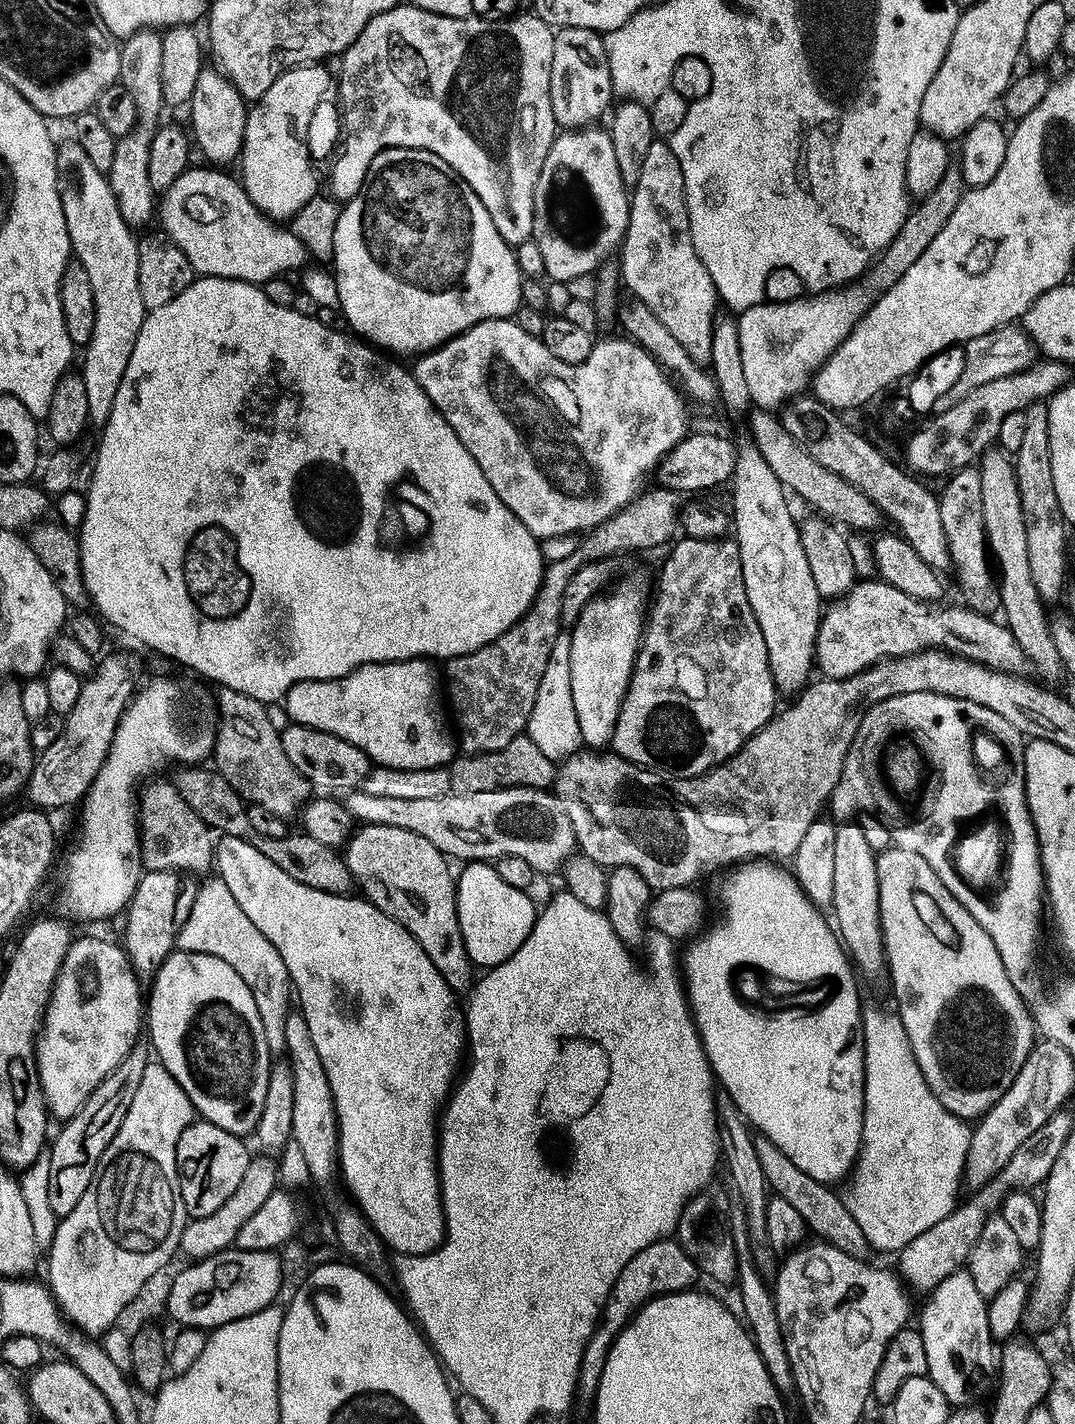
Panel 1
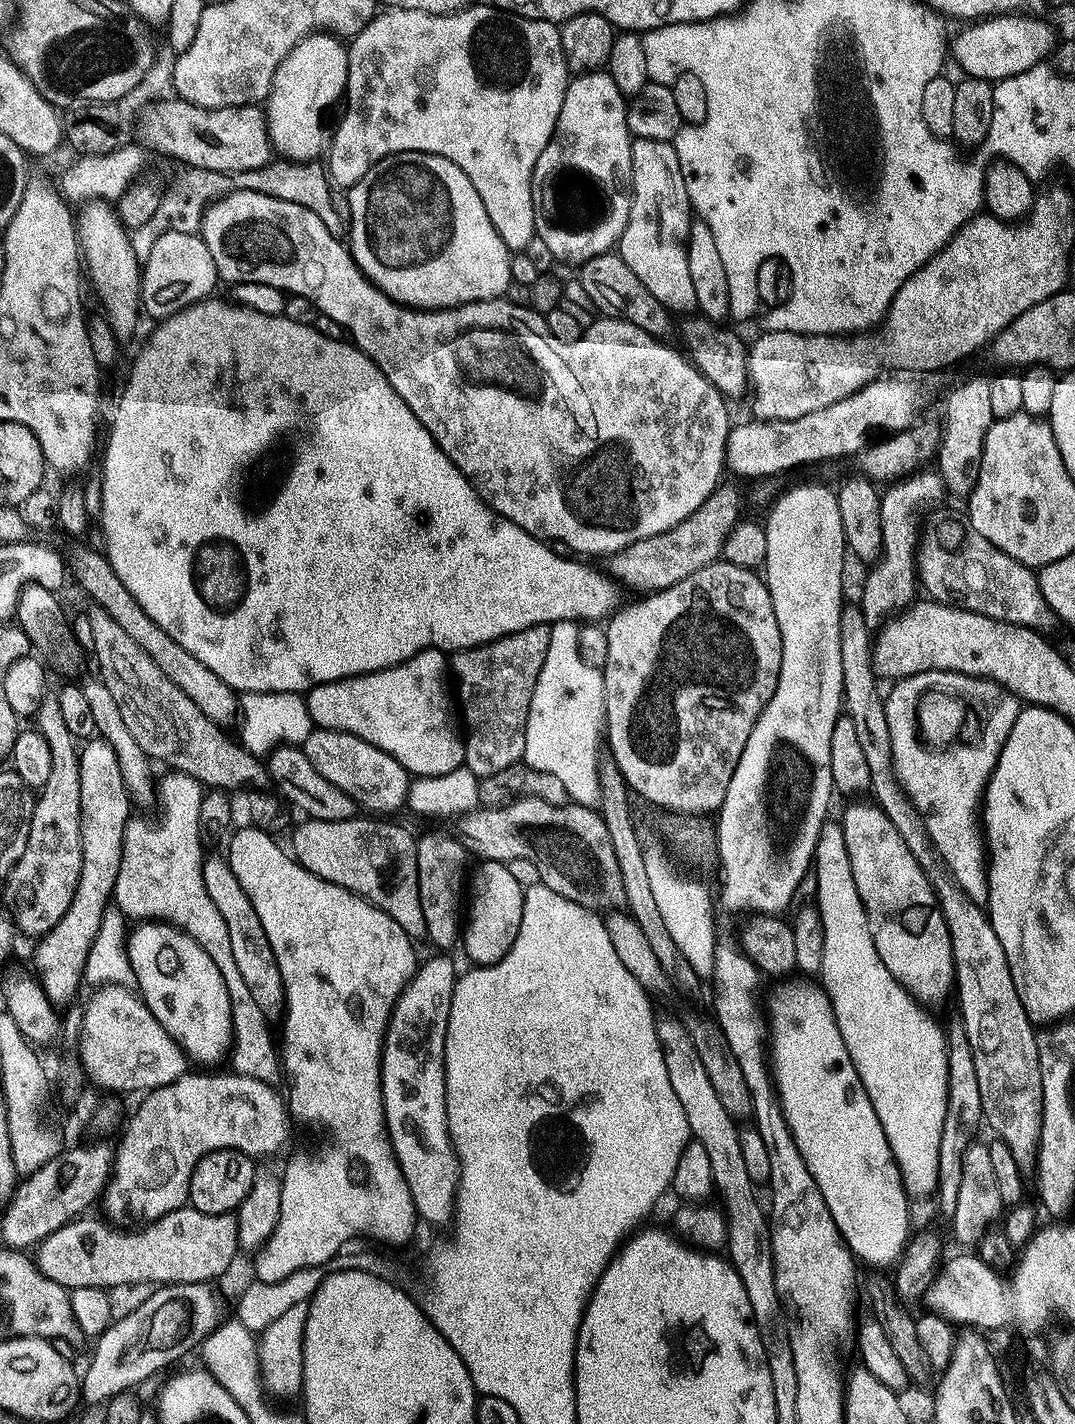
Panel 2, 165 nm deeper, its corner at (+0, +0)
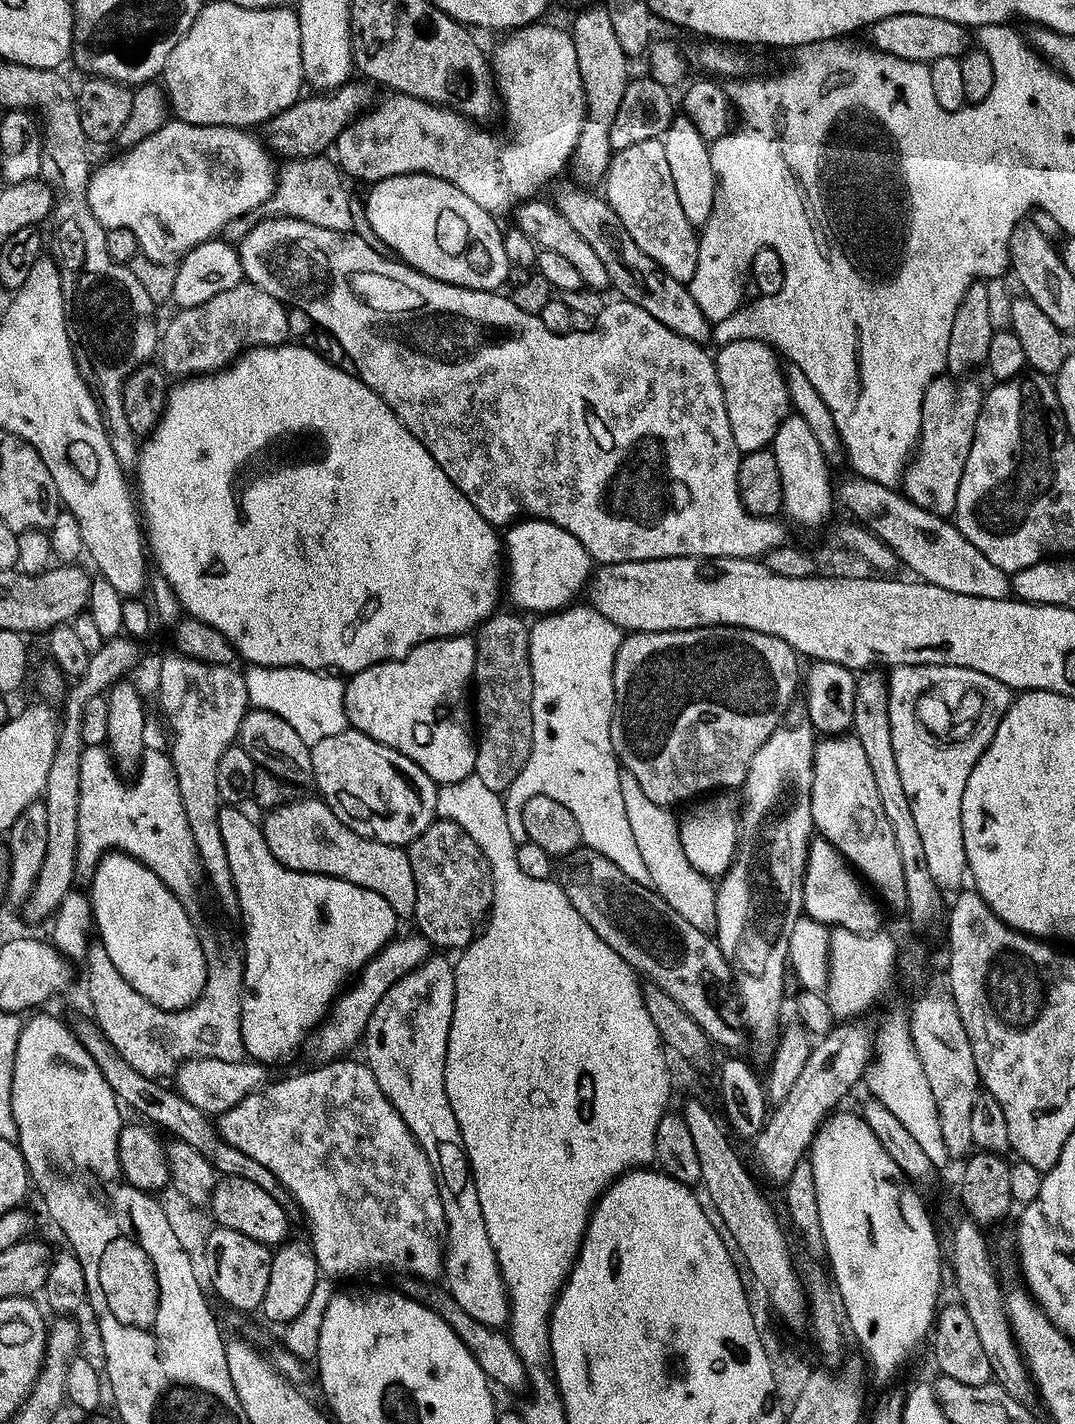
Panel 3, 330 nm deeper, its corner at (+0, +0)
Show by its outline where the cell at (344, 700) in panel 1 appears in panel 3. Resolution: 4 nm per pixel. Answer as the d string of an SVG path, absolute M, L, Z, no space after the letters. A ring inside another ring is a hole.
M471 635L463 636L443 636L437 640L427 640L418 646L414 646L408 651L401 660L387 660L381 664L370 666L361 672L351 673L347 677L344 685L344 704L345 716L349 725L353 729L361 731L370 738L374 738L378 742L382 742L386 746L390 746L394 750L398 750L402 754L406 754L406 758L410 758L421 768L431 780L435 780L437 785L446 785L462 782L468 776L473 775L476 770L476 742L474 739L474 716L470 711L470 685L472 684L472 671L476 665L476 641Z

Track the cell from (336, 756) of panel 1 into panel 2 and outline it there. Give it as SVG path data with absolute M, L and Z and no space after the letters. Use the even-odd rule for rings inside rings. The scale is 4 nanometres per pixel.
M316 728L302 745L306 758L314 762L318 774L326 778L338 790L350 794L353 805L364 808L385 808L388 812L396 812L405 807L408 798L410 774L390 754L378 750L378 746L370 746L362 738L349 732L339 732L329 728Z

